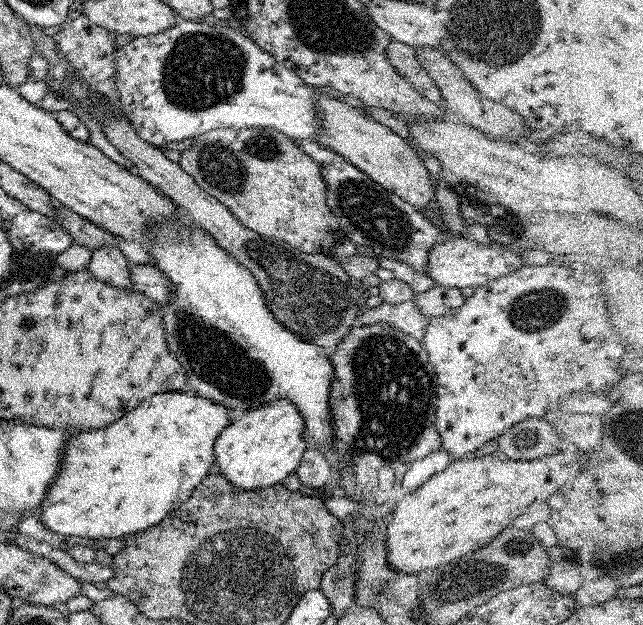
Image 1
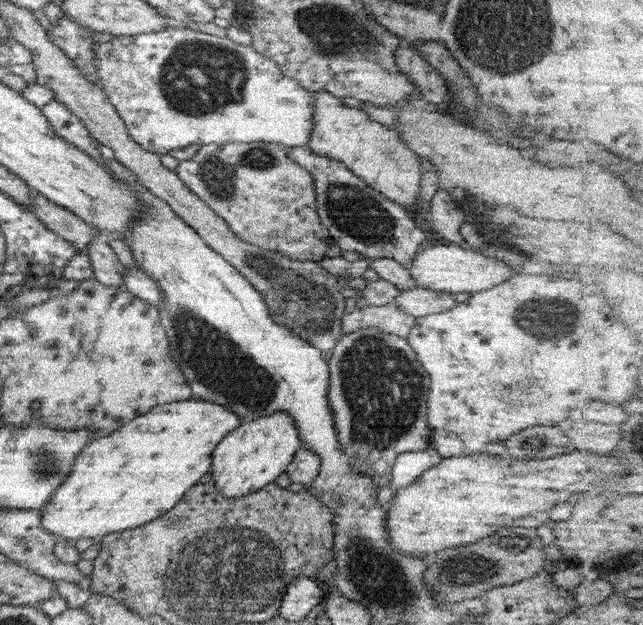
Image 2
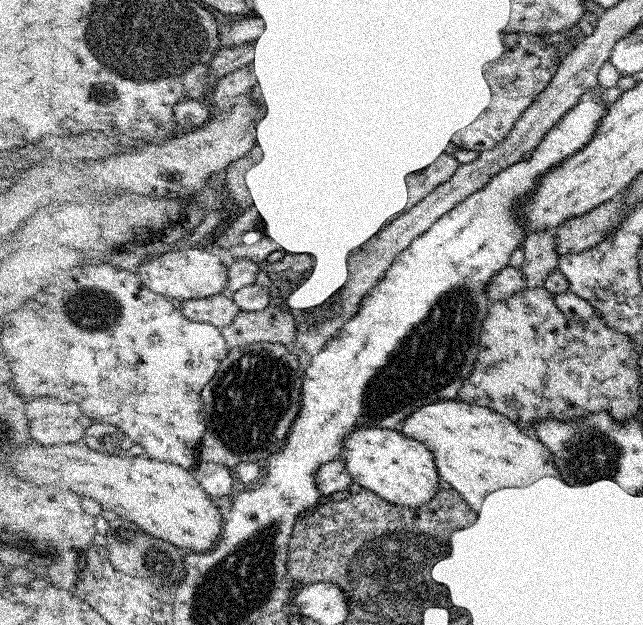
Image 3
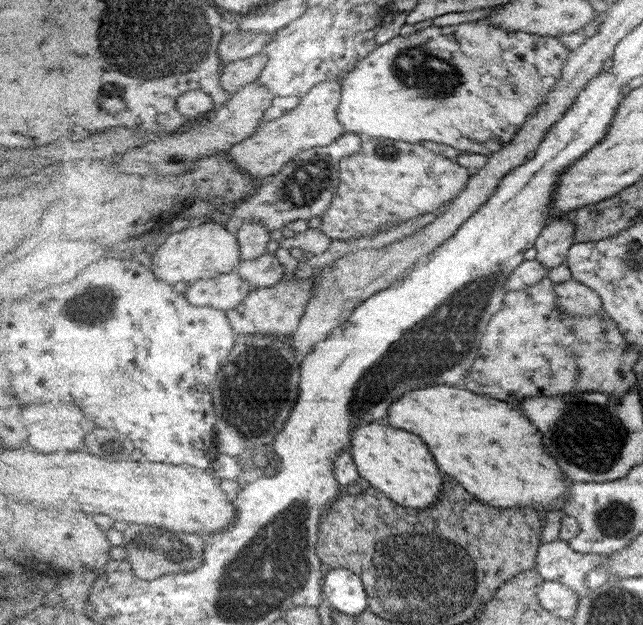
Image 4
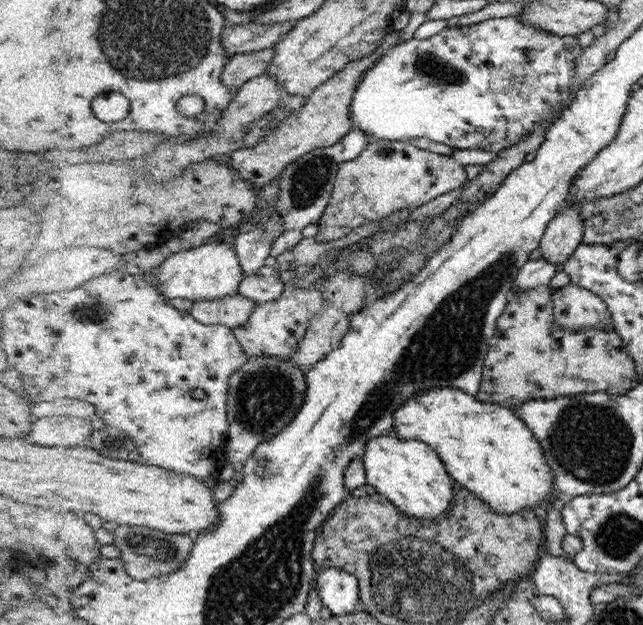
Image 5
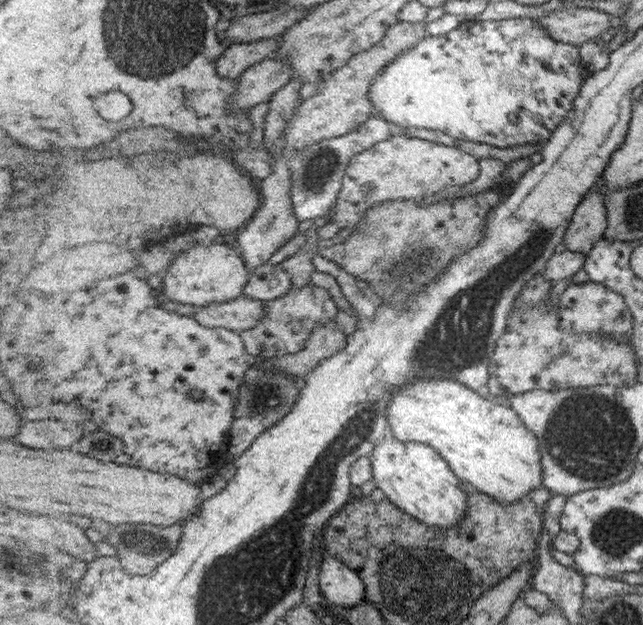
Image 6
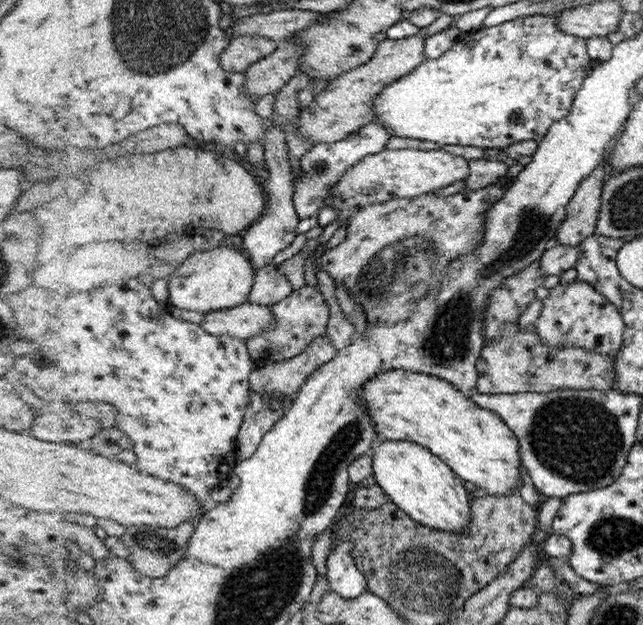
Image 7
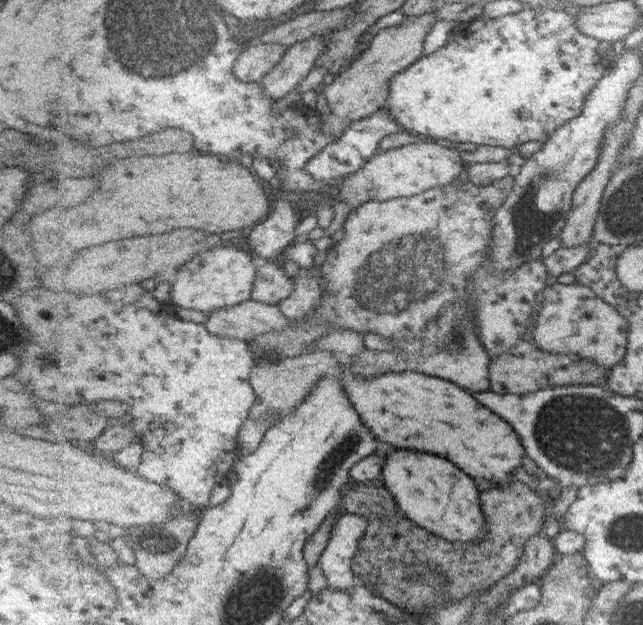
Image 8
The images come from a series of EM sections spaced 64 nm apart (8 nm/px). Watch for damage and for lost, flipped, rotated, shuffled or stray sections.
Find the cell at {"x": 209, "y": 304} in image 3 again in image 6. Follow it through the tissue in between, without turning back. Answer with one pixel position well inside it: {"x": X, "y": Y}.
{"x": 245, "y": 313}

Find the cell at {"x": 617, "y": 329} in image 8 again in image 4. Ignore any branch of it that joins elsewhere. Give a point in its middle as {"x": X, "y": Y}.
{"x": 574, "y": 299}

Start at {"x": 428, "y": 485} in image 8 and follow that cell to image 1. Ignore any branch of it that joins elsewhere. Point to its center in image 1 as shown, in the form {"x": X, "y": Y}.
{"x": 260, "y": 450}

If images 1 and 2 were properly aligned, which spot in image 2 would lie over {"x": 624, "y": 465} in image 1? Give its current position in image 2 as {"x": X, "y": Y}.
{"x": 638, "y": 471}

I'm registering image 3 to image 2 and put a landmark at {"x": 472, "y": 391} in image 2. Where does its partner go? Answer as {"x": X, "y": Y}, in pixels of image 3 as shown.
{"x": 161, "y": 398}

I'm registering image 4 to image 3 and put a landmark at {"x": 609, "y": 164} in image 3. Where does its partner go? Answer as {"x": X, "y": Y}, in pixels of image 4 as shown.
{"x": 614, "y": 160}

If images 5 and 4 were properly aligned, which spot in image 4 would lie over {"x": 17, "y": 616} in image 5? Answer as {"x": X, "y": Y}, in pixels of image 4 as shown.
{"x": 33, "y": 624}

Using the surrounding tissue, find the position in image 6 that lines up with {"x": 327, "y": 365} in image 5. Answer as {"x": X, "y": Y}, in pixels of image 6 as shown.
{"x": 328, "y": 362}

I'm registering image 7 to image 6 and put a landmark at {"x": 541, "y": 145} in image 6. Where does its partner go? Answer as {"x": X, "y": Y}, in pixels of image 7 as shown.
{"x": 535, "y": 142}

